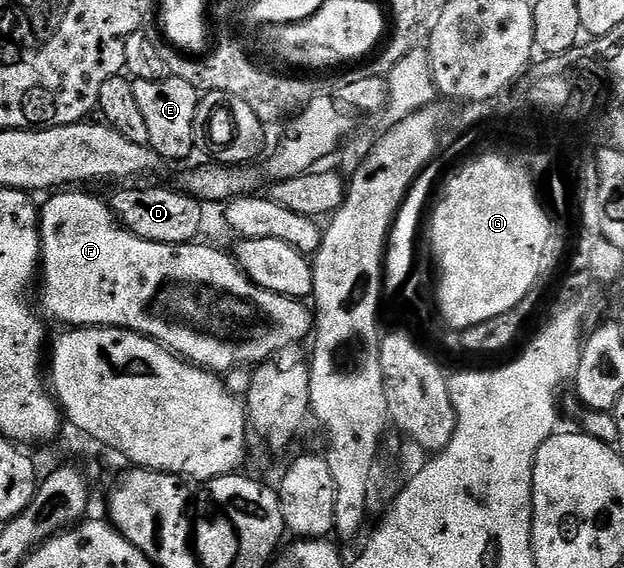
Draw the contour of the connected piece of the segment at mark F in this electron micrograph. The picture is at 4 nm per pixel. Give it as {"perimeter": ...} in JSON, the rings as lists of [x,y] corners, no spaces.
{"perimeter":[[[60,190],[49,198],[39,209],[40,214],[40,247],[42,249],[42,284],[44,289],[40,292],[40,304],[45,317],[53,316],[61,320],[64,326],[72,328],[128,328],[143,336],[149,336],[151,340],[157,340],[163,348],[185,359],[197,368],[206,368],[209,372],[227,374],[234,368],[245,366],[259,366],[276,358],[283,348],[296,344],[313,335],[314,316],[311,311],[303,308],[299,299],[291,296],[283,296],[277,292],[271,292],[265,288],[259,288],[256,283],[240,268],[231,255],[219,252],[208,244],[193,242],[190,244],[163,244],[162,242],[146,242],[146,238],[138,238],[130,230],[126,230],[116,219],[107,199],[99,200],[84,190]]]}

